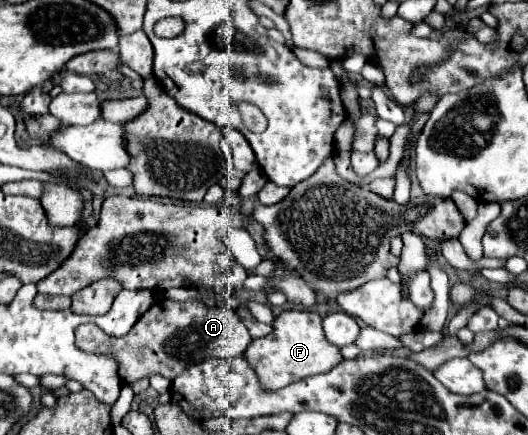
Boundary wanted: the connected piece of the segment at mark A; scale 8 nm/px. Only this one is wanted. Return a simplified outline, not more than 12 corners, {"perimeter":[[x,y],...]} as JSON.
{"perimeter":[[155,303],[125,337],[75,329],[111,353],[127,383],[173,381],[209,357],[241,357],[251,335],[233,307]]}

